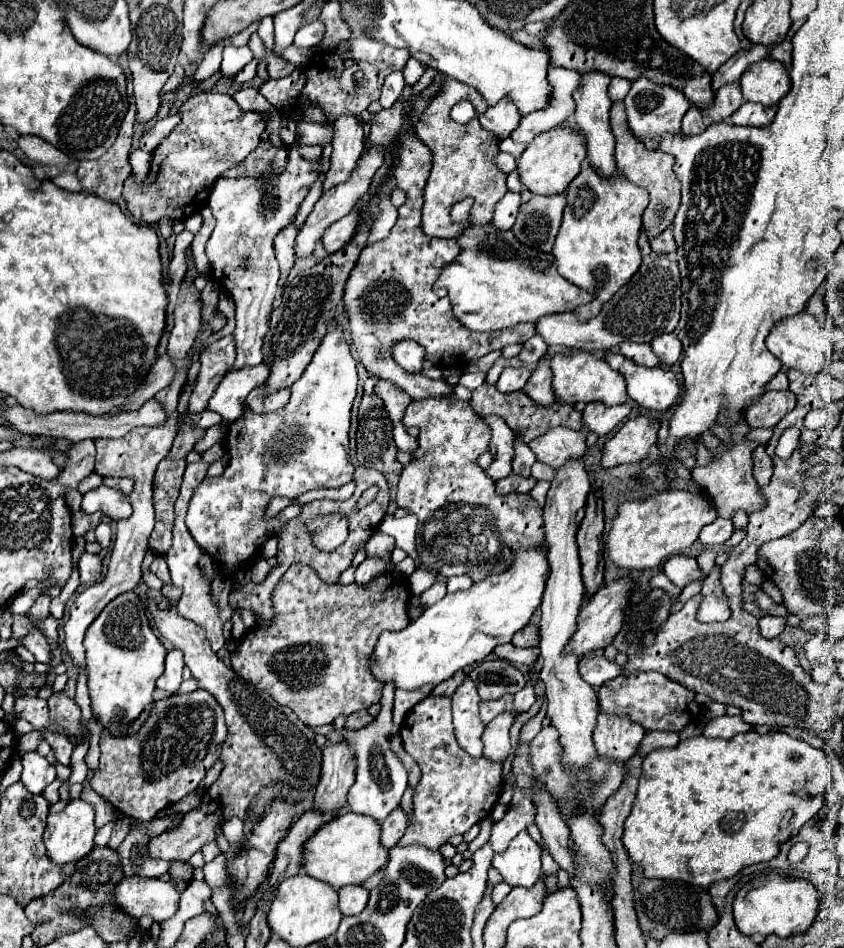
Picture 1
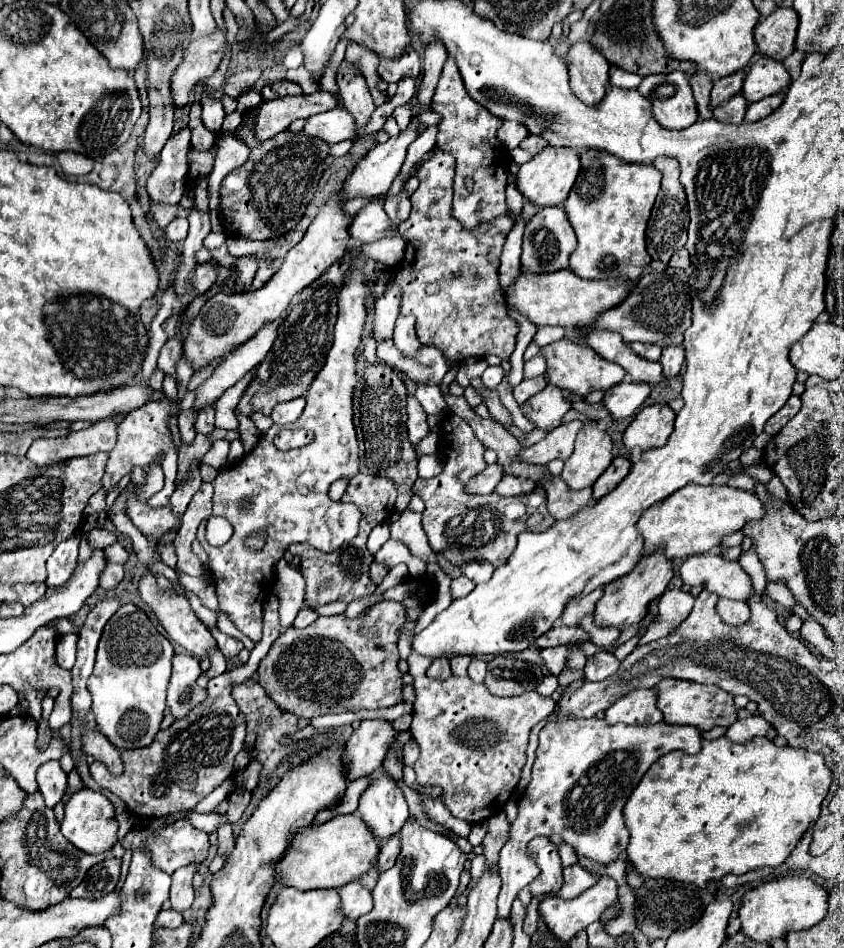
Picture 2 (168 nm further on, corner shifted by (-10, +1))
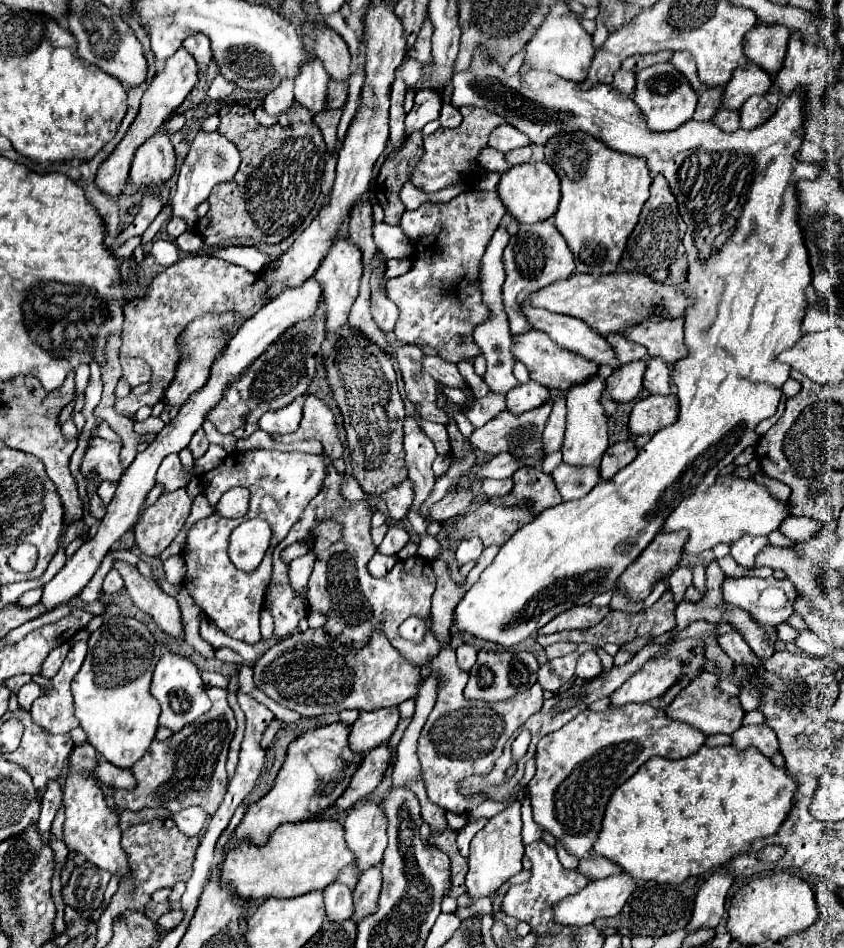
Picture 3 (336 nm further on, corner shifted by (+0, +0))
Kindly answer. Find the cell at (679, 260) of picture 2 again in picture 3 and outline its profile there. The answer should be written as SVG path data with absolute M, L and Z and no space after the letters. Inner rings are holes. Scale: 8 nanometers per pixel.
M679 258L675 260L671 266L669 266L669 278L677 284L685 282L685 276L687 276L687 260L685 258Z

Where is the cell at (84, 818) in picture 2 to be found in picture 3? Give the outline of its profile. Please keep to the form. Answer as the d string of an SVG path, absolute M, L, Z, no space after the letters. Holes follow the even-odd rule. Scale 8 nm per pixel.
M85 742L81 746L75 746L69 756L69 776L63 788L63 802L65 802L65 824L63 824L63 842L69 850L85 856L95 866L109 870L111 874L125 876L129 874L129 866L125 860L125 852L119 844L121 840L121 828L119 828L119 816L115 810L111 810L103 798L103 792L93 776L95 768L95 748ZM83 770L89 770L89 774L83 774Z

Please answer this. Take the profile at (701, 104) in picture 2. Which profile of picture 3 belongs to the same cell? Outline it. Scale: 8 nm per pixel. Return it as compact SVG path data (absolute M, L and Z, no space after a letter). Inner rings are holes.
M675 52L671 64L689 80L689 84L691 84L691 88L693 88L695 92L703 92L703 90L705 90L705 86L703 86L701 80L697 78L697 68L695 68L695 62L693 62L693 58L689 56L689 52Z

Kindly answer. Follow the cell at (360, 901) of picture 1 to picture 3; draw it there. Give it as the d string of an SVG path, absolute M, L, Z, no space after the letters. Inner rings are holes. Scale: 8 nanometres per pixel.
M333 882L323 890L329 920L347 920L353 916L353 890L345 884Z

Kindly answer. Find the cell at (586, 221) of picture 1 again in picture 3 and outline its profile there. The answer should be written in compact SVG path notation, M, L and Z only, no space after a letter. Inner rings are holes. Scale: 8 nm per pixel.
M569 132L545 144L545 162L549 162L561 178L561 202L553 218L557 230L575 254L575 272L593 276L615 272L627 238L649 198L651 176L645 160L609 150L603 142L583 132Z

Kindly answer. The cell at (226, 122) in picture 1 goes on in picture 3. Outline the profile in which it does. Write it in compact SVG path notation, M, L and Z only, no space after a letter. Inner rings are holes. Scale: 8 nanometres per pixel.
M329 82L329 102L325 102L325 108L341 108L345 100L347 100L347 84Z

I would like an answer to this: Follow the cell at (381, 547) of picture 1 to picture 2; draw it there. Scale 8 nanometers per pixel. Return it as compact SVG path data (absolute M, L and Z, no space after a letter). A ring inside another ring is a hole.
M405 509L401 513L401 517L391 523L391 537L397 541L403 541L413 555L417 555L419 559L423 559L425 563L437 563L437 555L435 551L429 547L427 543L427 535L421 527L421 515Z

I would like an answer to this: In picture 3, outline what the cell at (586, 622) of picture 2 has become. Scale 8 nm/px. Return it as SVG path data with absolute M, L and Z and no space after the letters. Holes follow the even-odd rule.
M573 606L571 610L559 614L549 624L545 624L541 634L553 634L553 632L559 632L559 630L587 630L587 628L593 628L605 618L605 614L609 610L611 610L609 606L603 606L603 608Z

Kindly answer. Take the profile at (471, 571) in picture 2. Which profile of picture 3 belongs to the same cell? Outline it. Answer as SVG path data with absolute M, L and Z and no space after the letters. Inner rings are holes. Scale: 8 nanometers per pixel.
M473 536L473 538L467 538L467 540L463 540L463 542L457 546L457 550L455 550L457 564L463 566L463 564L467 564L467 562L477 562L477 558L481 556L481 552L483 552L481 540L475 538L475 536Z

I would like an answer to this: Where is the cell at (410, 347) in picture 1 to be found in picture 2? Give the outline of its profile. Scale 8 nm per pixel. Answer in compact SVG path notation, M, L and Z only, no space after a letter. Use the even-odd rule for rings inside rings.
M399 315L395 321L395 329L393 329L393 341L395 347L403 353L409 355L415 353L415 349L419 349L421 341L415 335L415 317L411 315Z

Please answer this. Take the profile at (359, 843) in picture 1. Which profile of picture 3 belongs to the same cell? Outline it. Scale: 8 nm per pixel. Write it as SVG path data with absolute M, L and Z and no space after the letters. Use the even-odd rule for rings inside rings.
M305 820L299 824L281 824L273 836L261 848L243 842L237 850L231 850L221 866L221 882L233 884L241 898L291 898L303 896L311 890L325 890L337 880L341 868L355 862L355 854L347 848L345 828L339 820Z

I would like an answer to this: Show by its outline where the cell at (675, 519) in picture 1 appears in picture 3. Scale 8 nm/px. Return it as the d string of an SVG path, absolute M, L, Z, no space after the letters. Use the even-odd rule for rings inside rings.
M725 476L717 478L717 482L709 490L685 498L677 506L677 510L669 514L661 532L687 530L689 538L683 546L683 554L701 554L703 550L709 550L719 542L729 544L745 534L767 536L769 532L777 530L787 516L789 516L789 504L783 504L773 496L769 496L769 492L763 486L755 484L753 480Z

